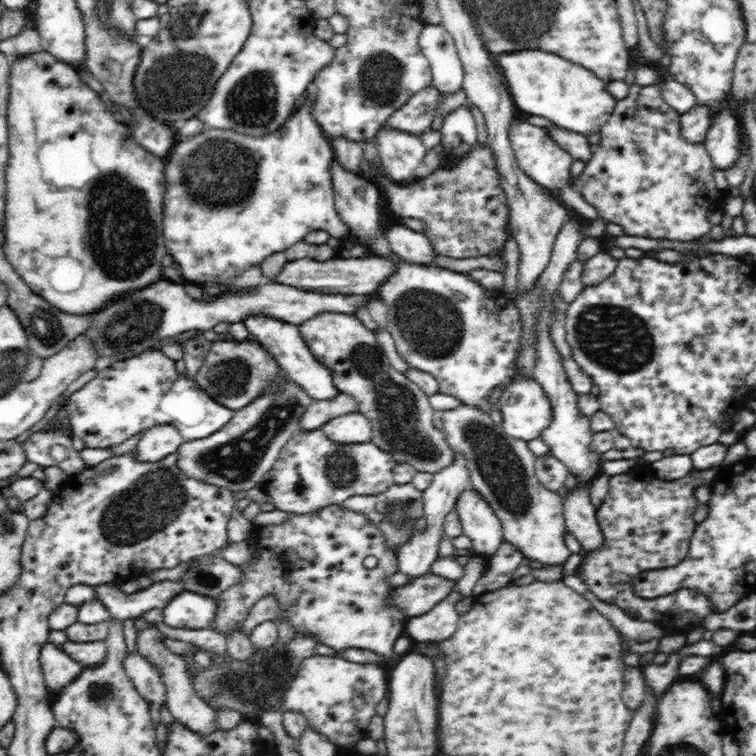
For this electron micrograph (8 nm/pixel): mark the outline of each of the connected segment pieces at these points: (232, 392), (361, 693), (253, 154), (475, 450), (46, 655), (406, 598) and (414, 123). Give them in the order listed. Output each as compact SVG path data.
M213 338L213 343L194 380L222 406L230 410L240 410L260 394L268 392L272 388L272 382L276 382L280 374L282 371L276 359L260 343L249 340L219 341Z
M312 655L310 658L304 659L299 666L299 669L296 671L296 674L292 677L292 682L289 682L289 687L283 692L281 698L281 704L283 710L289 710L290 712L299 712L302 716L306 717L308 721L309 728L313 731L319 732L326 736L330 742L332 742L336 746L352 745L354 746L361 740L369 738L368 734L368 724L370 724L370 720L372 720L373 716L376 716L376 706L386 698L388 693L388 678L389 678L389 670L384 666L375 665L375 664L356 664L354 662L350 662L349 660L341 657L335 656L323 656L323 655Z
M309 92L309 97L302 106L298 106L296 111L288 118L288 121L276 133L264 136L244 136L238 134L234 130L212 130L212 128L204 128L202 134L186 140L186 142L178 142L176 146L172 146L172 152L168 154L166 162L166 182L168 182L168 192L164 196L164 240L168 254L172 254L172 258L180 265L182 282L194 283L203 286L206 282L214 282L214 284L225 284L225 291L218 294L227 295L228 293L238 293L255 289L257 286L269 281L262 277L260 264L272 254L276 252L285 252L291 246L304 243L308 233L312 230L325 230L330 237L336 237L341 240L348 238L348 228L340 218L335 209L334 187L332 187L332 173L330 173L330 164L335 156L331 148L330 139L324 134L320 124L316 123L313 110L313 96Z
M462 405L437 416L443 422L447 443L466 459L472 489L488 502L500 520L504 541L520 549L528 562L538 560L544 567L564 565L572 554L564 543L564 499L548 488L543 489L535 474L536 457L528 449L527 441L509 437L503 426L478 406Z
M49 641L44 642L40 650L40 664L47 690L52 697L59 695L87 667L72 660L63 648Z
M430 572L394 589L389 606L400 608L407 617L430 612L436 604L457 590L456 581Z
M434 85L412 94L408 102L388 118L386 127L390 131L404 131L416 135L430 130L439 96L439 90Z

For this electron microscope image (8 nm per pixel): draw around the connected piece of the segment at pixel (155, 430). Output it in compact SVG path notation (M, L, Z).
M158 424L144 432L135 448L140 463L156 463L176 452L185 440L171 424Z

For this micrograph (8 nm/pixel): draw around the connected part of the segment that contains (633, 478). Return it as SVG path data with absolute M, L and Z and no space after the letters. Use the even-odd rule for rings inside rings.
M717 467L714 471L697 471L674 481L643 478L633 472L611 476L606 500L596 512L605 542L598 550L586 552L587 557L576 568L576 573L580 571L578 577L599 600L620 608L628 616L635 614L642 621L670 618L680 628L690 620L702 620L714 614L712 602L698 591L683 588L646 600L634 595L633 582L641 572L676 566L688 556L698 526L694 521L694 512L699 506L695 490L702 485L712 485L719 470Z

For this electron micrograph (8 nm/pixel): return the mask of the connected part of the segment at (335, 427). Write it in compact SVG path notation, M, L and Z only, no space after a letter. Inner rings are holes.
M358 411L336 416L322 424L321 429L336 444L364 444L372 441L373 436L370 421Z

